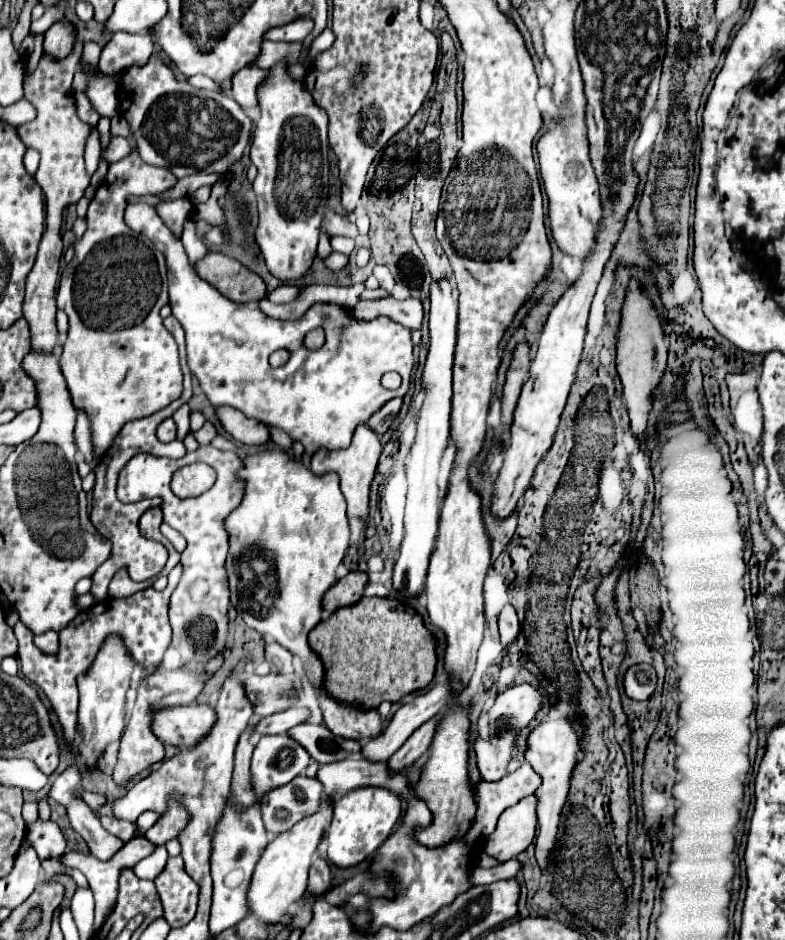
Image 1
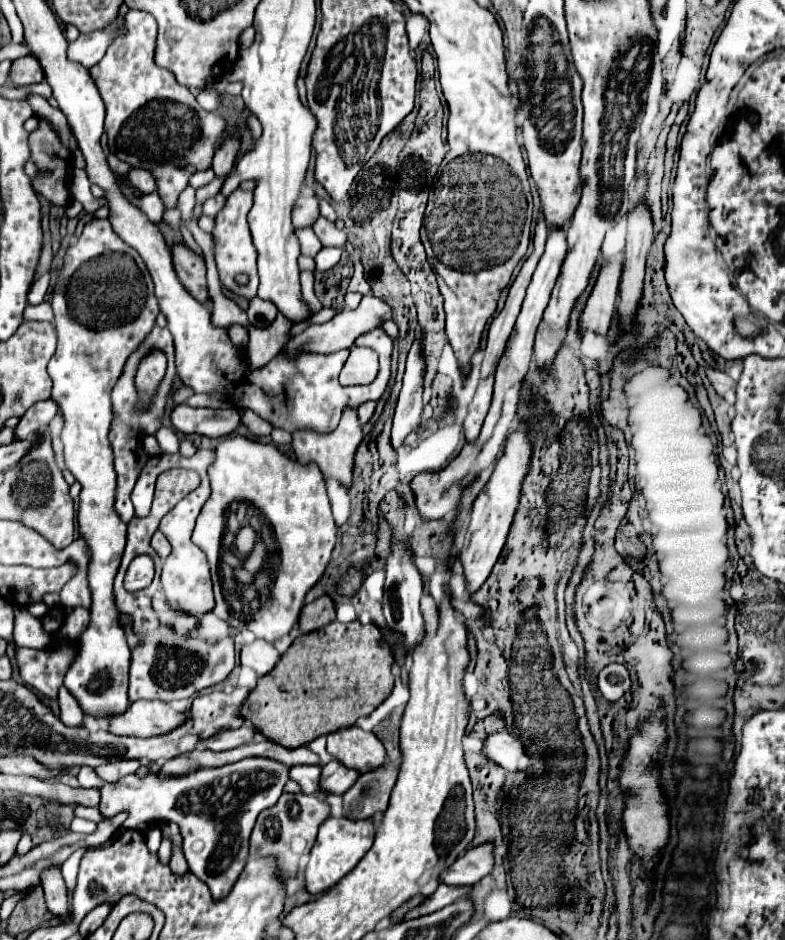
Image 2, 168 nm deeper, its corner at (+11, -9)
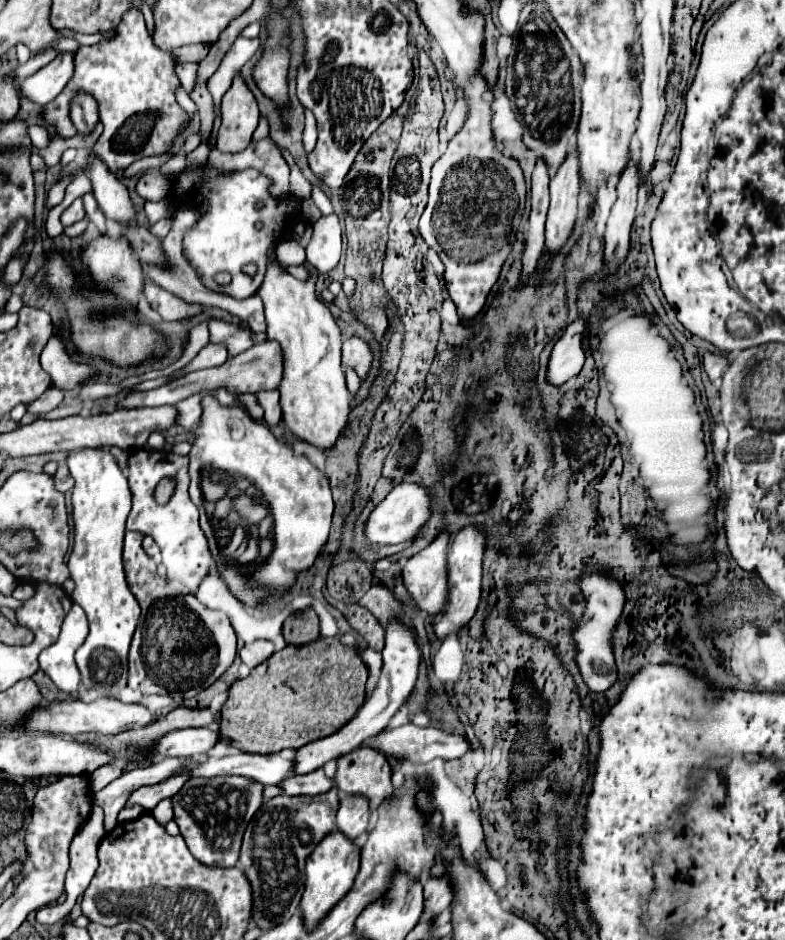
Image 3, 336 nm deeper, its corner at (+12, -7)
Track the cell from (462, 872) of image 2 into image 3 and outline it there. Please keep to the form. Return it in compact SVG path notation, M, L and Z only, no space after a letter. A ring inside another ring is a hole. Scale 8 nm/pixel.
M430 877L424 885L424 913L420 921L432 921L436 915L440 915L452 901L452 887L448 879Z

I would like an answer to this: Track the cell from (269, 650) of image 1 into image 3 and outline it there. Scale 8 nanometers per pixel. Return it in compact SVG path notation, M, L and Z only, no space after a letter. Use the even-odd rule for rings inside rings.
M258 639L254 643L248 643L240 649L240 659L244 665L248 665L250 669L254 669L256 665L264 663L272 653L274 653L274 643L272 641L264 641L264 639Z

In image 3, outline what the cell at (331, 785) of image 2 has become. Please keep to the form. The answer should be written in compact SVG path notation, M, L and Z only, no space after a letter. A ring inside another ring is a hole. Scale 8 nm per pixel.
M318 769L306 775L292 775L278 787L286 795L318 795L330 791L334 783L324 775L324 769Z

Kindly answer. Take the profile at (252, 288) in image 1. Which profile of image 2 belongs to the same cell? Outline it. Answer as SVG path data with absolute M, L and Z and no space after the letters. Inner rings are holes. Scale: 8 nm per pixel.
M173 245L173 265L177 271L179 281L183 287L199 301L207 303L209 301L209 289L207 289L207 279L205 279L205 261L197 253L193 253L185 245Z

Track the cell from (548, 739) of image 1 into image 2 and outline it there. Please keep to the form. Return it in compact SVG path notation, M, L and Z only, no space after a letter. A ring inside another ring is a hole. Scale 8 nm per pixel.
M499 731L495 735L489 735L485 741L485 757L501 765L503 769L511 773L519 773L519 759L527 757L527 745L513 733Z

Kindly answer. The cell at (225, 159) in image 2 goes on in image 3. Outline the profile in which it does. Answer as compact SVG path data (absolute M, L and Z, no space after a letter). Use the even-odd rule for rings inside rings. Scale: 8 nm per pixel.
M236 71L230 89L222 97L222 125L218 129L216 147L222 153L238 153L244 151L252 139L254 129L258 127L258 105L240 77L240 71Z

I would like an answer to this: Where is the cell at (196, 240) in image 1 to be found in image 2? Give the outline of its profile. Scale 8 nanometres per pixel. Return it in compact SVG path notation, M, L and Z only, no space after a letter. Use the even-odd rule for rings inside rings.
M129 11L125 17L125 25L127 33L119 35L111 43L105 57L97 65L93 65L89 73L107 107L105 131L109 135L109 151L115 153L121 161L149 171L157 183L157 193L165 205L165 211L171 211L177 207L177 197L189 185L191 175L211 169L215 151L227 137L227 123L219 113L201 109L195 101L195 95L187 87L181 87L169 69L155 65L153 57L157 41L157 21L149 13Z

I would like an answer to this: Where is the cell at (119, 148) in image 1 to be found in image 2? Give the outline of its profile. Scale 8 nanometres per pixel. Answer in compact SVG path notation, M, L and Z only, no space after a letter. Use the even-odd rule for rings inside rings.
M133 167L129 173L127 173L127 179L131 181L131 185L135 185L141 193L151 193L151 191L155 191L155 181L153 181L153 177L147 173L147 171L143 171L143 169L139 169L139 167Z

